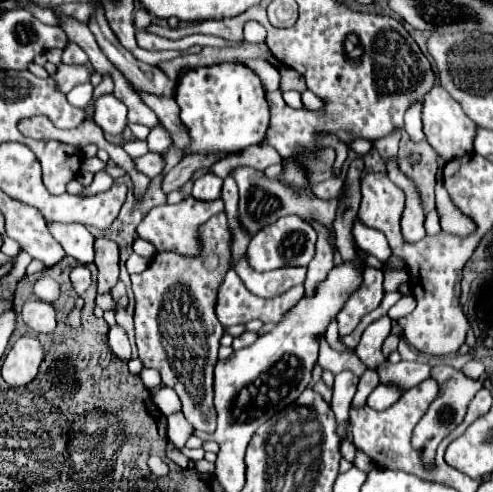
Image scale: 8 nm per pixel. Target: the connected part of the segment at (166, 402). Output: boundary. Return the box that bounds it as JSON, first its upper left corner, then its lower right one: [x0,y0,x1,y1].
[154,388,181,416]

